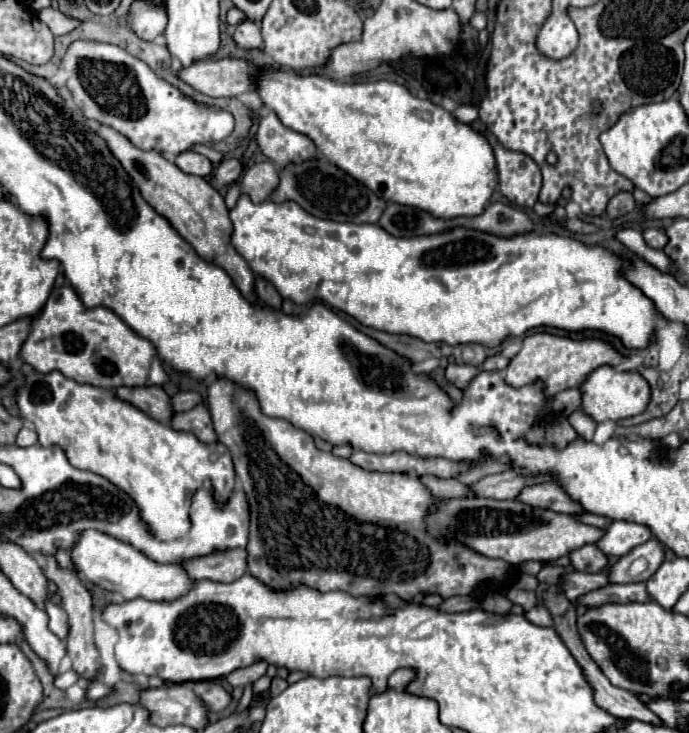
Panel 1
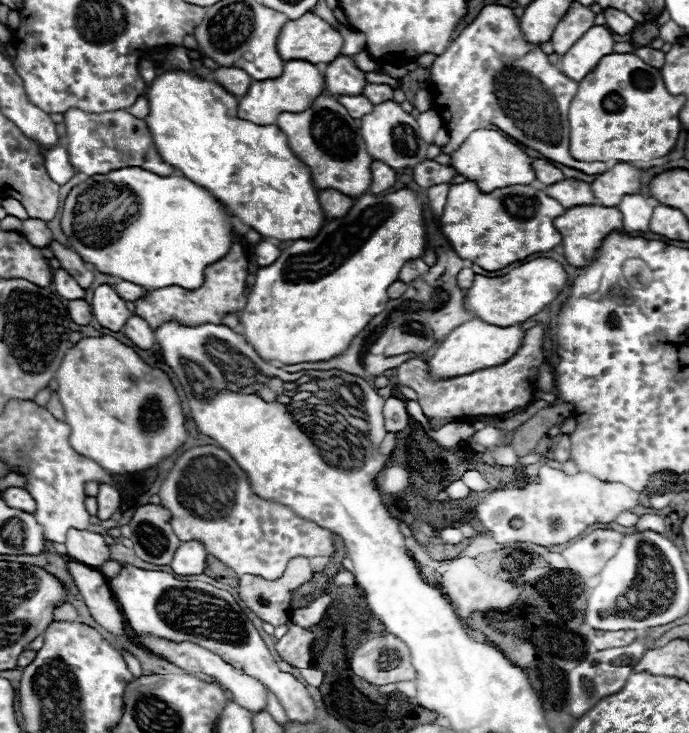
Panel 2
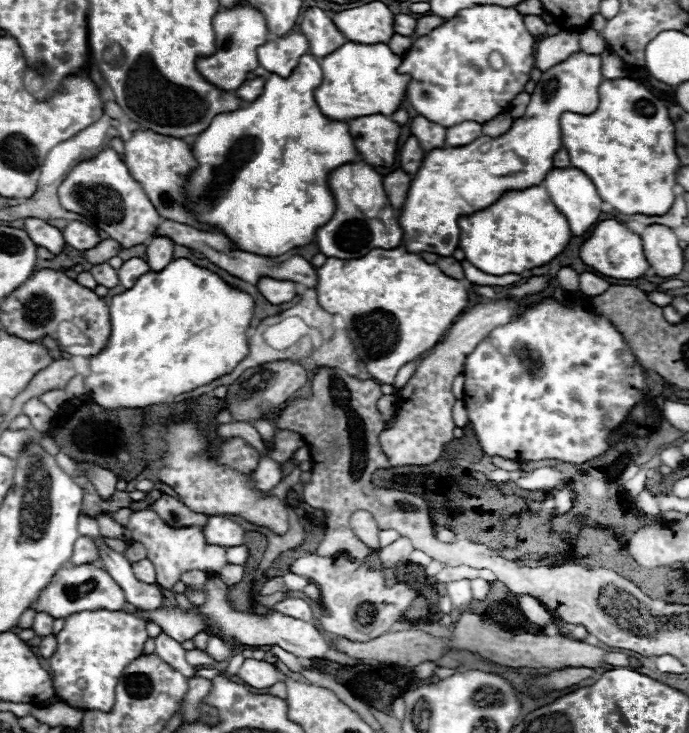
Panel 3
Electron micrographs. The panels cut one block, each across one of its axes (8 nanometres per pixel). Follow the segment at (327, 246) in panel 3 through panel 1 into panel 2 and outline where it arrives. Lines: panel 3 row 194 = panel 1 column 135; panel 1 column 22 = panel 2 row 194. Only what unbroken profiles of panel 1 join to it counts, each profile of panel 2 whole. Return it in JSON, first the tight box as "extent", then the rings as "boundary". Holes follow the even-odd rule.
{"extent":[276,94,372,198],"boundary":[[[322,94],[304,112],[282,112],[276,124],[288,136],[290,150],[310,168],[312,182],[318,190],[332,188],[350,198],[358,198],[370,188],[372,158],[366,154],[360,124],[336,98]]]}

